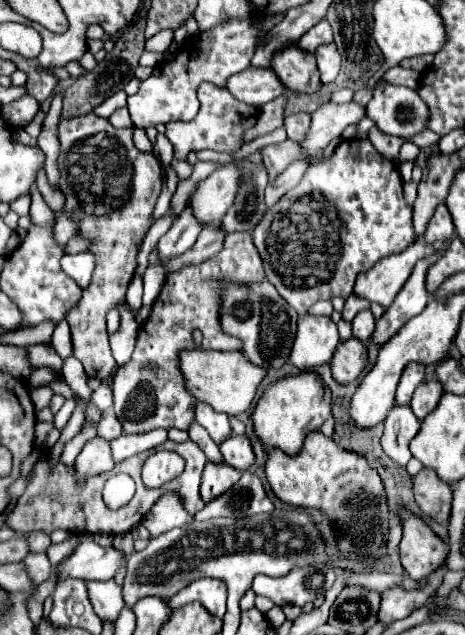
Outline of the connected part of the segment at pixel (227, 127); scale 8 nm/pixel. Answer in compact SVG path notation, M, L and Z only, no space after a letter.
M204 82L198 86L198 100L200 112L190 122L168 122L166 136L174 146L174 158L188 160L190 152L200 150L216 150L234 154L244 146L244 132L254 128L260 116L260 106L250 106L236 100L226 88L218 88L216 84Z

